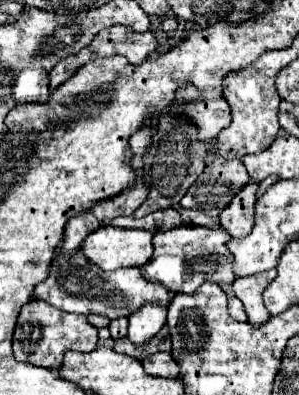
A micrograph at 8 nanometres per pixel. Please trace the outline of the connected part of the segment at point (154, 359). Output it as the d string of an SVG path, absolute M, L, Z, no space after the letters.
M157 352L147 356L143 362L143 368L149 376L163 376L163 378L177 378L179 374L179 366L173 360L173 356L169 352Z

